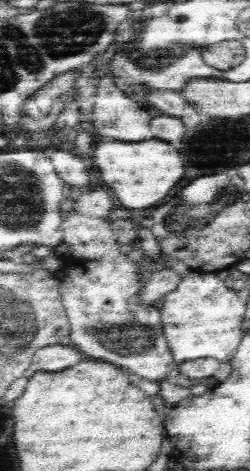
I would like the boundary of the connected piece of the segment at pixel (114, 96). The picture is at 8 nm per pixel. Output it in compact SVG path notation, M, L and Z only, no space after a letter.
M108 73L98 82L96 103L92 109L92 117L96 131L102 135L102 139L124 139L124 141L144 141L152 139L150 133L150 115L140 109L136 101L132 101L130 96L118 89L113 80L113 73Z

